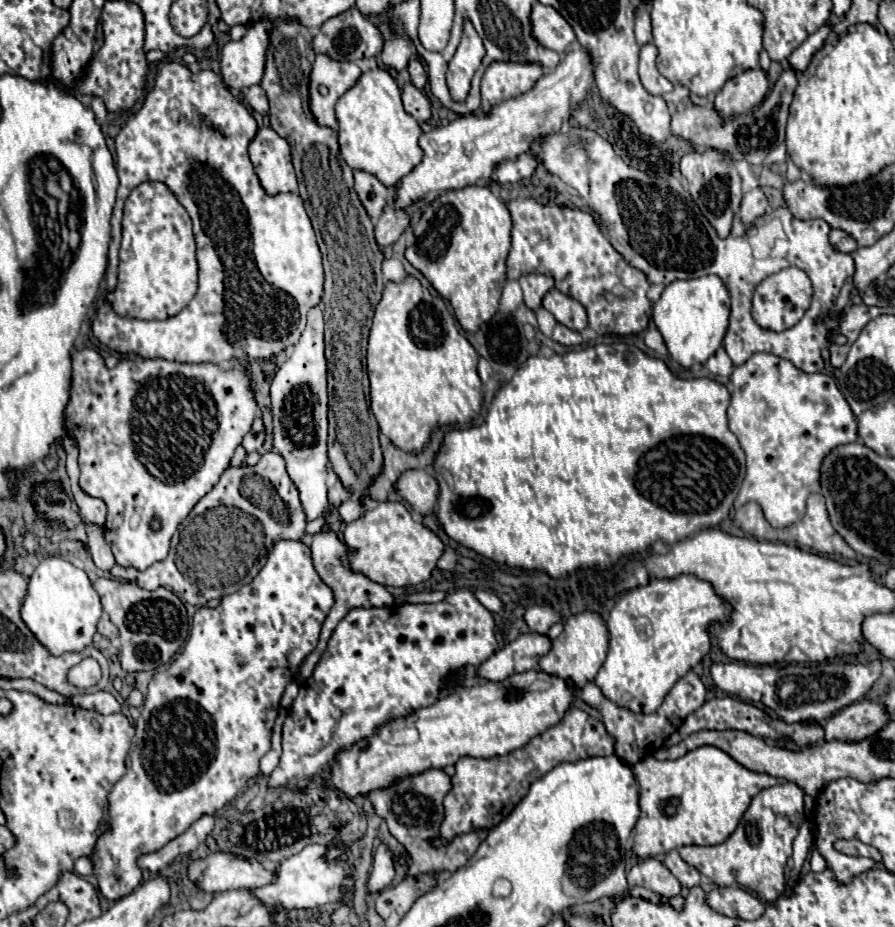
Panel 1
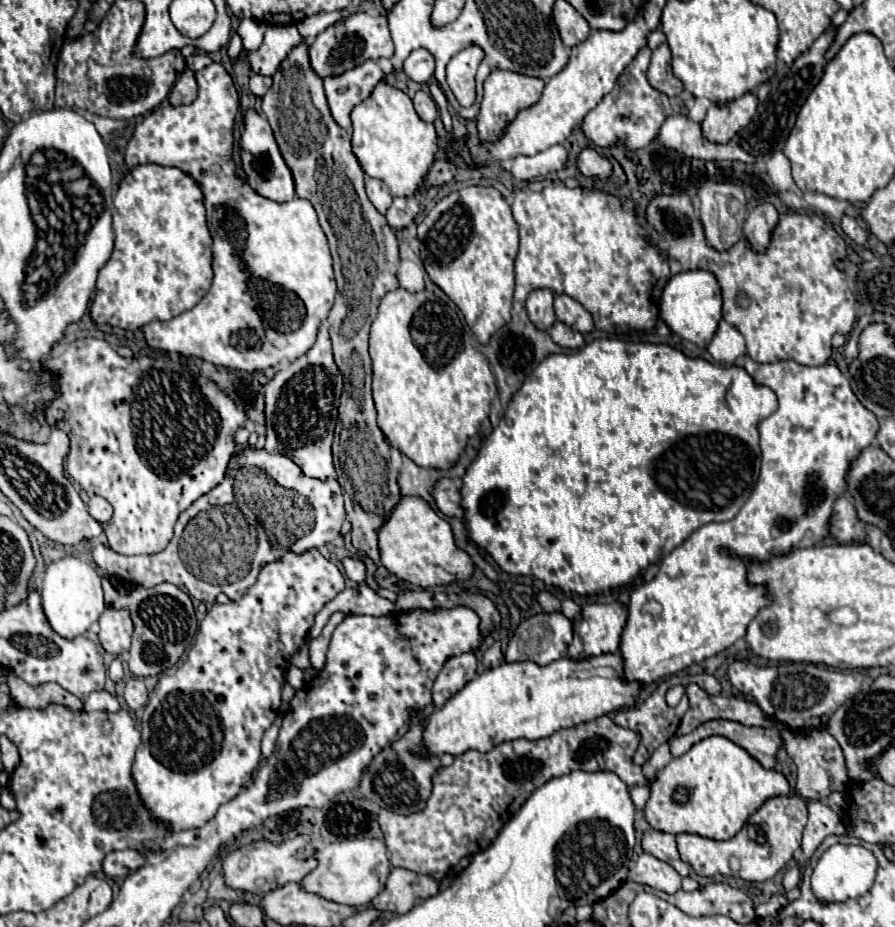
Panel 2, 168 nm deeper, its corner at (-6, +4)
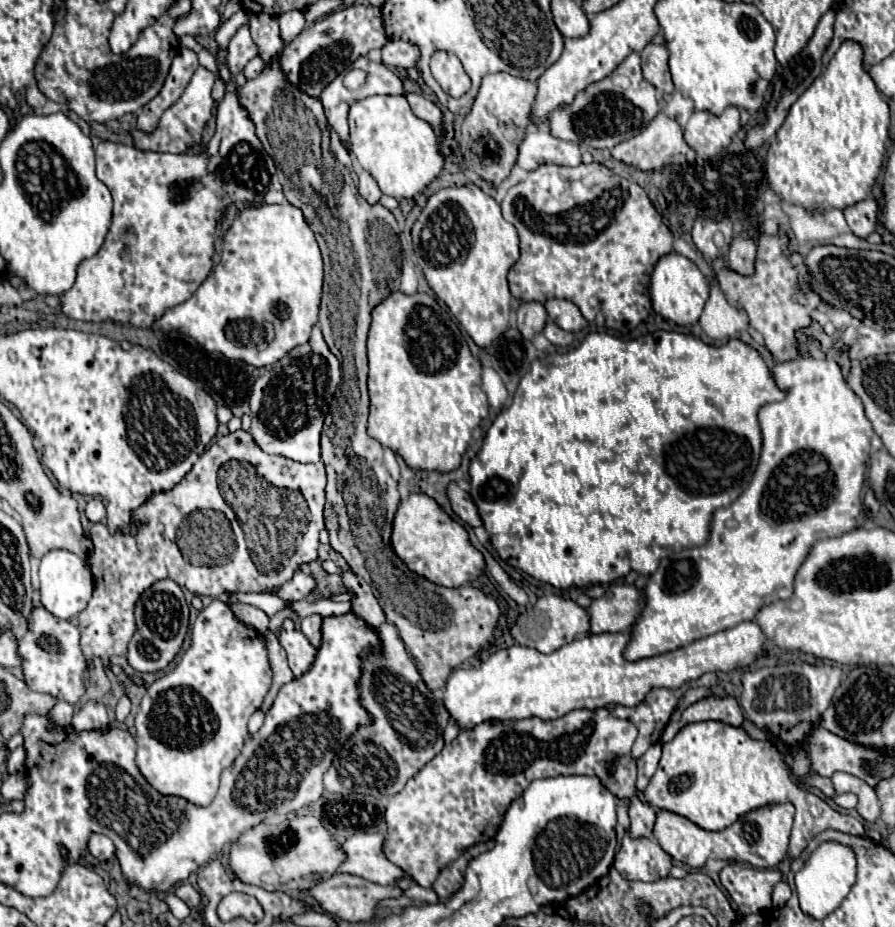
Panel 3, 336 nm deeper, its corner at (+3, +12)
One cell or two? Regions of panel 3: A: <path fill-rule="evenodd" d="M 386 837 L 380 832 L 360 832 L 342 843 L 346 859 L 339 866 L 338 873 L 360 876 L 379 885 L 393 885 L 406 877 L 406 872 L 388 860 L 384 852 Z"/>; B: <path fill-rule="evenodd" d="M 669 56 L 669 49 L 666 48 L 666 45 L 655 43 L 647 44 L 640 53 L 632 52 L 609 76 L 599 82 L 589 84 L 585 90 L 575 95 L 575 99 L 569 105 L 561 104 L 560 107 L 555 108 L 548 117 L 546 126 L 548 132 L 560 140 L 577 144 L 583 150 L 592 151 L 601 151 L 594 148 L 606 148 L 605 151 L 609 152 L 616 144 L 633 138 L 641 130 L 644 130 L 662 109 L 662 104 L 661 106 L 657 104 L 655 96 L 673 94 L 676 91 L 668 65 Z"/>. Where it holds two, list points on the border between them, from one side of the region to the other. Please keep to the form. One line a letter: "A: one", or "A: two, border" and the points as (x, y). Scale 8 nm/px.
A: one
B: two, border (640, 53), (642, 75), (654, 87), (657, 94)

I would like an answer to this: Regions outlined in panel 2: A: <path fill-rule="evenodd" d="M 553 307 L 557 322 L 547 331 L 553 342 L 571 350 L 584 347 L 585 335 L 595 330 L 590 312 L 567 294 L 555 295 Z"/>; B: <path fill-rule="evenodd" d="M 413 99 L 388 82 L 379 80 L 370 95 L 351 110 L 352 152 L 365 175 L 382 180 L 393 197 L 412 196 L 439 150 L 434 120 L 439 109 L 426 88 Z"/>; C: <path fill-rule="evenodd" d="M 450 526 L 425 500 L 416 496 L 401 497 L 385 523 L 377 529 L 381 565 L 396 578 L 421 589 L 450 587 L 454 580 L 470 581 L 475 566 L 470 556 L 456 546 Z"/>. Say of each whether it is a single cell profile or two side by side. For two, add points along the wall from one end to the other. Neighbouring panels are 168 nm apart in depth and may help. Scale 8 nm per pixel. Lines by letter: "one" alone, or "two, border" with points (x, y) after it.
A: two, border (557, 321), (562, 321), (584, 336)
B: two, border (413, 99), (412, 105), (415, 112), (425, 121), (432, 123)
C: one

